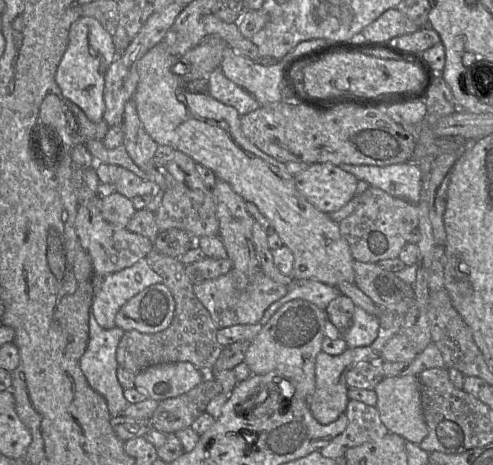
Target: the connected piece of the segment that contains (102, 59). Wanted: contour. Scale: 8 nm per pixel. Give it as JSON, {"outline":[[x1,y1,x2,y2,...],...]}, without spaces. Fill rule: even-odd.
{"outline":[[81,16,71,25,68,46,58,65,55,80,63,96,76,104,92,122,103,120,105,75,115,58,113,37,95,18]]}

